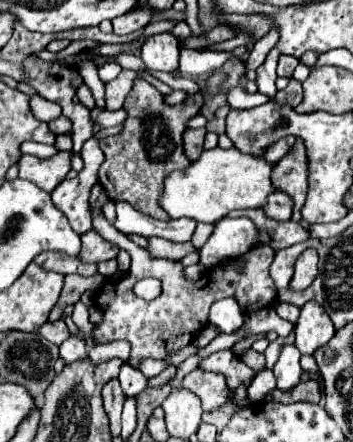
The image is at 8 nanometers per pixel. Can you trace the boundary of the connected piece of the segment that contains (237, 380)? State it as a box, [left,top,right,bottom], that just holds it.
[201,350,255,391]

